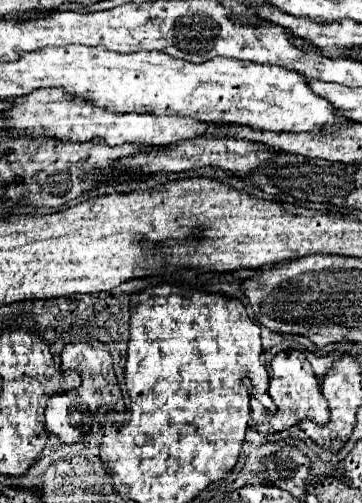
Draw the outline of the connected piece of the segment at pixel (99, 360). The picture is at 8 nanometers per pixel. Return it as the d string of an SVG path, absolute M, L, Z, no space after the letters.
M85 336L83 342L69 342L65 344L63 352L61 352L61 368L63 370L77 370L81 376L81 386L69 392L61 392L61 394L53 394L49 398L49 404L45 408L45 422L47 422L47 430L57 434L63 442L71 444L73 440L79 440L79 410L91 410L95 412L97 408L105 408L105 410L123 410L124 395L122 394L113 370L113 358L107 352L107 344L101 340L95 340L91 336Z

